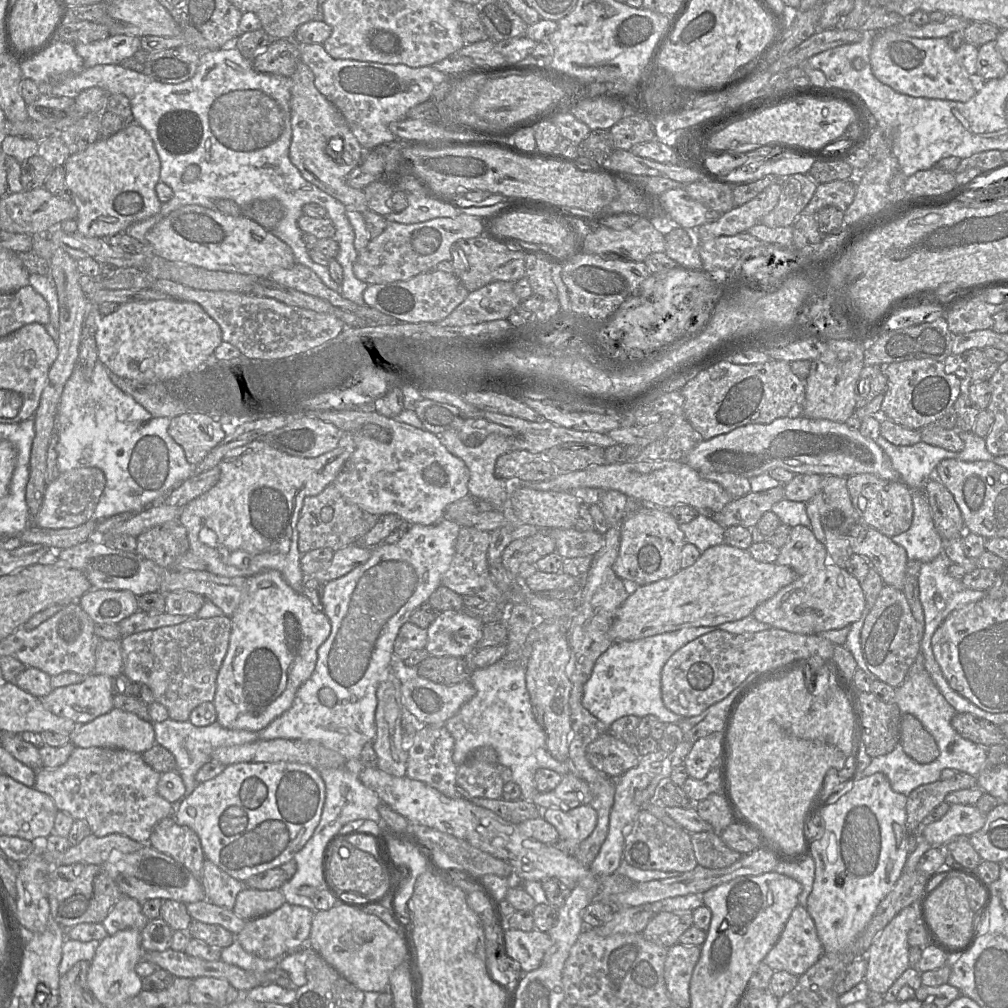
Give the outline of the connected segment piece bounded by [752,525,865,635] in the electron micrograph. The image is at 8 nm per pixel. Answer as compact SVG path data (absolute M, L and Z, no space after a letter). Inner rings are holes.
M803 525L792 527L775 563L793 569L797 578L754 609L752 615L758 621L772 628L810 635L850 626L861 618L865 596L860 582L831 560L811 529Z

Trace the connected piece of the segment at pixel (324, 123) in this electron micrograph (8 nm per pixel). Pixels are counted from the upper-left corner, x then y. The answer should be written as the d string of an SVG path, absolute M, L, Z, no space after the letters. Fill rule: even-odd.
M300 61L291 79L291 162L307 181L340 201L346 207L346 212L356 210L365 213L368 207L364 190L350 187L346 177L360 165L367 151L360 145L337 107L317 90L314 74L306 64Z

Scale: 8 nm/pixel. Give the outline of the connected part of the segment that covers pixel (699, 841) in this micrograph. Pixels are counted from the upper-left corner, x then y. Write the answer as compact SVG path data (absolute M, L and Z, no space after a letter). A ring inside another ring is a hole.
M715 831L691 833L691 843L698 865L705 868L729 867L743 856L729 848Z

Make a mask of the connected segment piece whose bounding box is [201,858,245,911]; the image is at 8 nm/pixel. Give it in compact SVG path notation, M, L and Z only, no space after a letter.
M207 858L203 865L201 885L208 901L232 911L238 893L245 887L243 882L231 877Z

